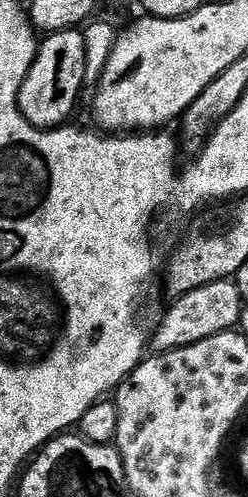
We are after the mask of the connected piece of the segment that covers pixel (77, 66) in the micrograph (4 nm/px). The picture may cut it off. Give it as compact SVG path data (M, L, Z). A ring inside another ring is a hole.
M80 29L60 30L58 34L50 34L38 45L35 64L31 64L31 72L23 80L23 88L19 92L17 107L27 116L31 124L40 130L60 128L70 121L73 109L81 98L81 89L87 83L87 52L85 51L85 35Z

